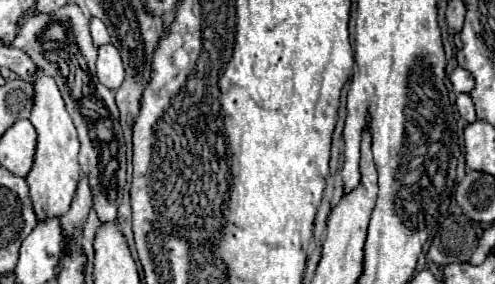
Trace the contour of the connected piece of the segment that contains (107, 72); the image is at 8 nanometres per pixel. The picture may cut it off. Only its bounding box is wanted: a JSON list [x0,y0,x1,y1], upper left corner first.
[96,44,124,90]

